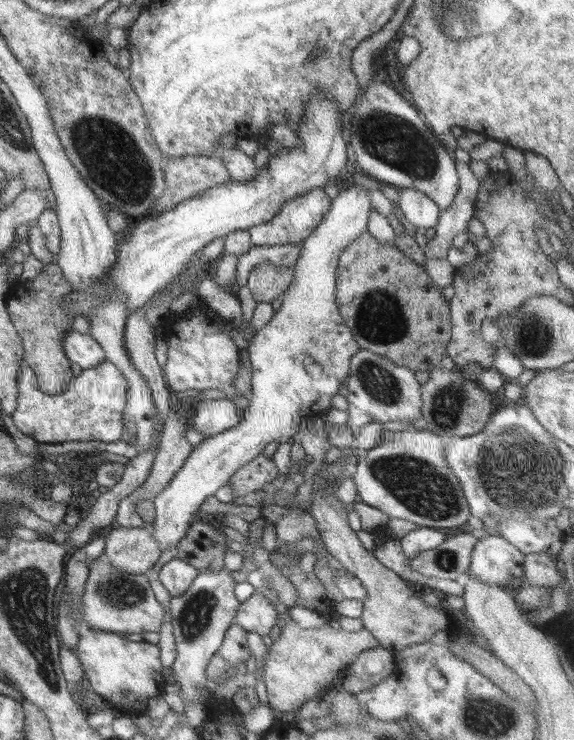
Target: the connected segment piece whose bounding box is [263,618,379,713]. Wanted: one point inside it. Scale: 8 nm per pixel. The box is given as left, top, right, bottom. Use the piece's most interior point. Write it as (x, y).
(302, 662)

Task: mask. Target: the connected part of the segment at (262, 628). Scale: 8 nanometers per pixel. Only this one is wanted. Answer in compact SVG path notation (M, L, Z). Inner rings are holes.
M256 592L240 604L233 622L242 626L247 632L256 632L266 636L277 624L276 619L281 617L274 607L273 600L265 594Z

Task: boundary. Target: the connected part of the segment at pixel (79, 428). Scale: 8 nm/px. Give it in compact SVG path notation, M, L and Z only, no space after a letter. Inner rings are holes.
M104 360L94 368L83 369L80 375L74 375L70 379L66 390L53 395L42 392L34 371L23 361L16 384L18 406L11 414L12 420L22 434L32 437L38 443L121 440L122 417L128 399L128 380L110 360Z

